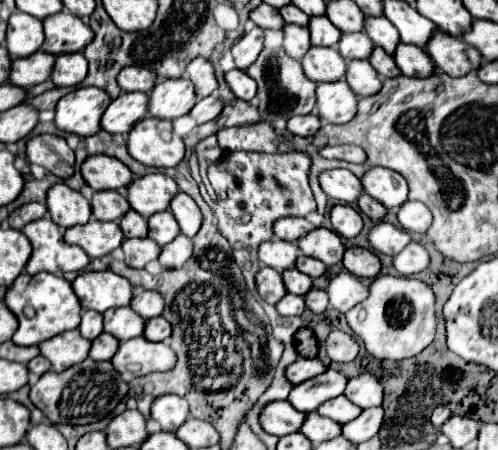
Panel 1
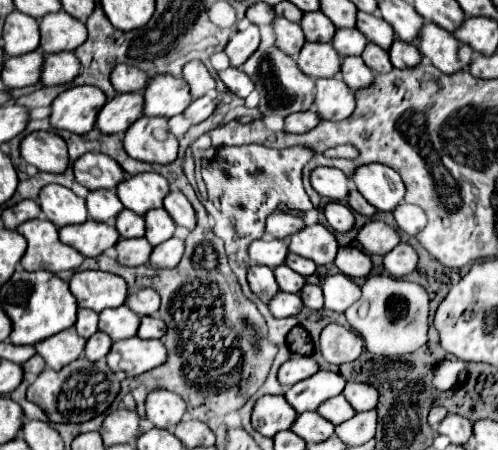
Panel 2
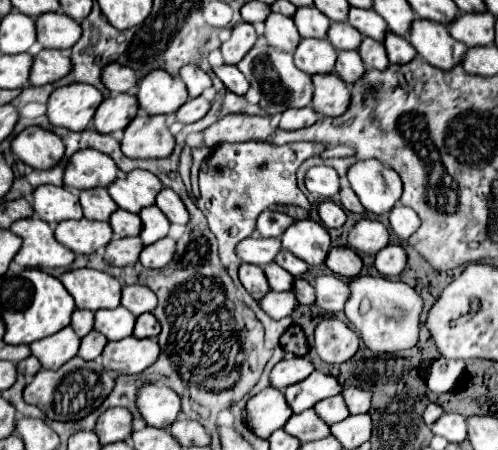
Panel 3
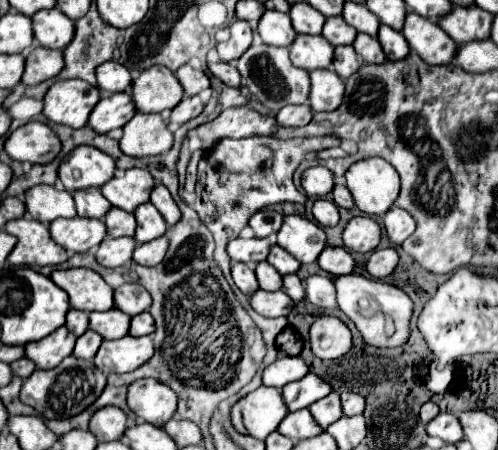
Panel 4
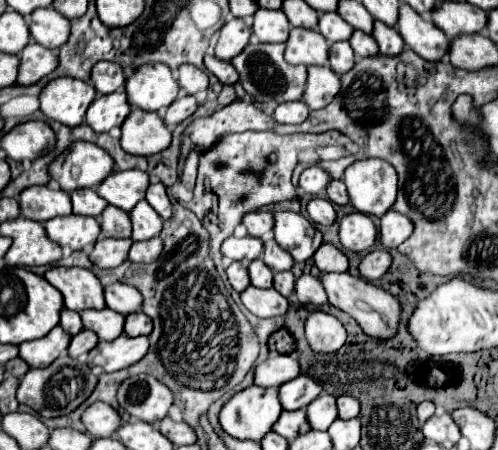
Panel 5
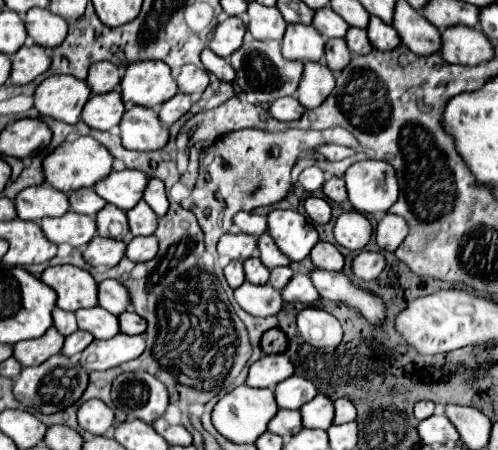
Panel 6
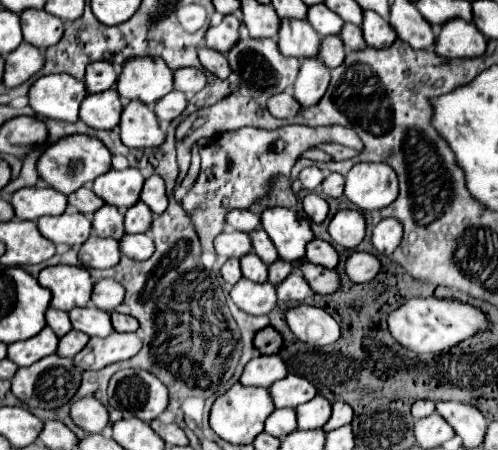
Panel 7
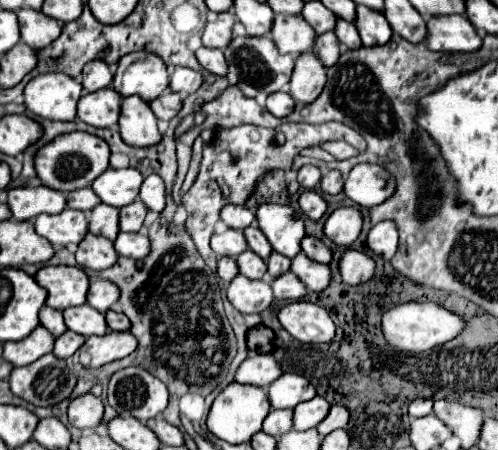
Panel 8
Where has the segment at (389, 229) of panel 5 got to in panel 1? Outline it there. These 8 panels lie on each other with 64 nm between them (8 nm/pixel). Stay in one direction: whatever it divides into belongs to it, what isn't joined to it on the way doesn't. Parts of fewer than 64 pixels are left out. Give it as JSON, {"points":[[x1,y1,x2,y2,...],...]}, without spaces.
{"points":[[404,202,398,210,398,222,406,232,426,232,432,224,432,214,420,202]]}

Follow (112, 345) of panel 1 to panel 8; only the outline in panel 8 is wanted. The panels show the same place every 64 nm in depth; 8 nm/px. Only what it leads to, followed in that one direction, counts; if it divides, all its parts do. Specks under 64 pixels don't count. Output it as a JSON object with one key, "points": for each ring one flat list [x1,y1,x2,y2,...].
{"points":[[66,330,62,336,56,338,52,354,54,354,56,358,68,358,68,356,72,356,82,344,84,344,84,338,82,338,80,334]]}

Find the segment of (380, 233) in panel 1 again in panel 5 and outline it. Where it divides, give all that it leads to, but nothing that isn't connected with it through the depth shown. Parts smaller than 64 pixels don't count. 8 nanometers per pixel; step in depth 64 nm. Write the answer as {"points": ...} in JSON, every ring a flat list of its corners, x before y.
{"points":[[352,212,352,214,346,214,340,220,338,236,340,236,340,244,346,250,362,252,362,250,368,250,374,244,374,240,376,240,376,226,374,226,374,222,366,214]]}

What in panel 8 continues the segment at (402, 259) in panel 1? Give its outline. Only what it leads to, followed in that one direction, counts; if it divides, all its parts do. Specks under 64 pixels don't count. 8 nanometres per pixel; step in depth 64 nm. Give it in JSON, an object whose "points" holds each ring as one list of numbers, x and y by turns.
{"points":[[352,248,346,250,338,262,338,270,340,270,344,284,368,282,374,274,374,268,376,266,374,266,374,260,370,256,366,256,364,252,352,250]]}

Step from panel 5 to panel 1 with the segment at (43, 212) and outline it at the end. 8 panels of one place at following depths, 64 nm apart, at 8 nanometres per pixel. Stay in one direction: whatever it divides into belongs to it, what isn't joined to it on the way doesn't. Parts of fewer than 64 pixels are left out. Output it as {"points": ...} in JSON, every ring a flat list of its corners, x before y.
{"points":[[58,182,46,192,46,208,50,218,62,226,70,228,76,224,84,224,90,220,90,202,76,190]]}

